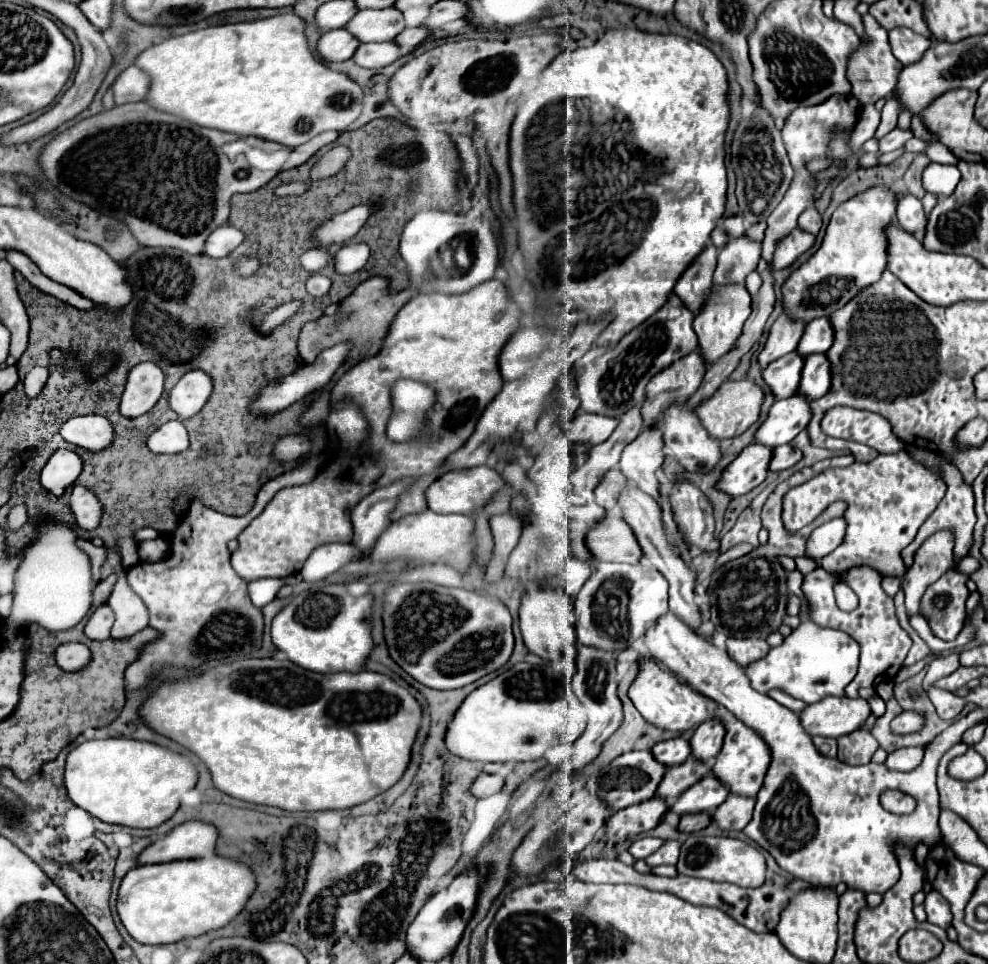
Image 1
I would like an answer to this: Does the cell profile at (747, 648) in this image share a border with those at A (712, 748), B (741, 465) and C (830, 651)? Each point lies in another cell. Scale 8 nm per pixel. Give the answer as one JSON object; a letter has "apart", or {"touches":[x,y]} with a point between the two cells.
{"A":"apart","B":"apart","C":{"touches":[758,659]}}

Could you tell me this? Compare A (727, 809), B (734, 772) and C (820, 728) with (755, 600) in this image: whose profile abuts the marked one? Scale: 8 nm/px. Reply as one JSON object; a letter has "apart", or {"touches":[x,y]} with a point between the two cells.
{"A":"apart","B":"apart","C":"apart"}

